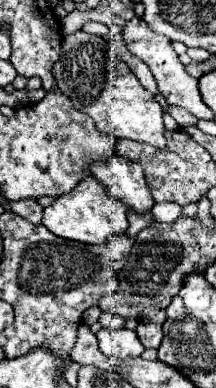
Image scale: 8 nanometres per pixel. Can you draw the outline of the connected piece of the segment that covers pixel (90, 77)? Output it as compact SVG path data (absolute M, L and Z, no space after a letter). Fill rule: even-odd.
M84 30L66 36L62 40L62 56L54 64L54 76L58 88L72 100L76 110L86 112L102 134L114 140L128 138L164 148L166 128L162 106L140 84L136 74L108 48L102 36L92 36Z

